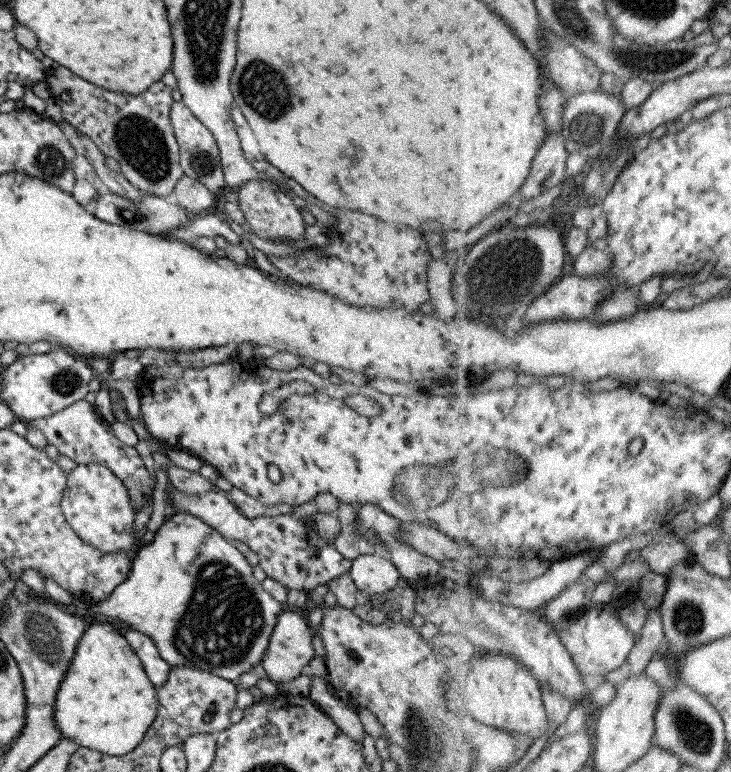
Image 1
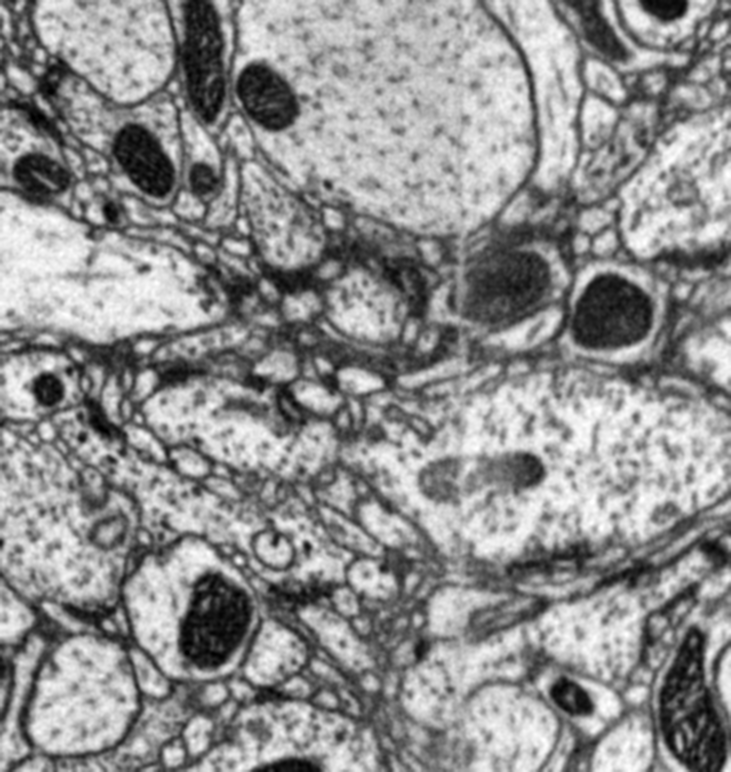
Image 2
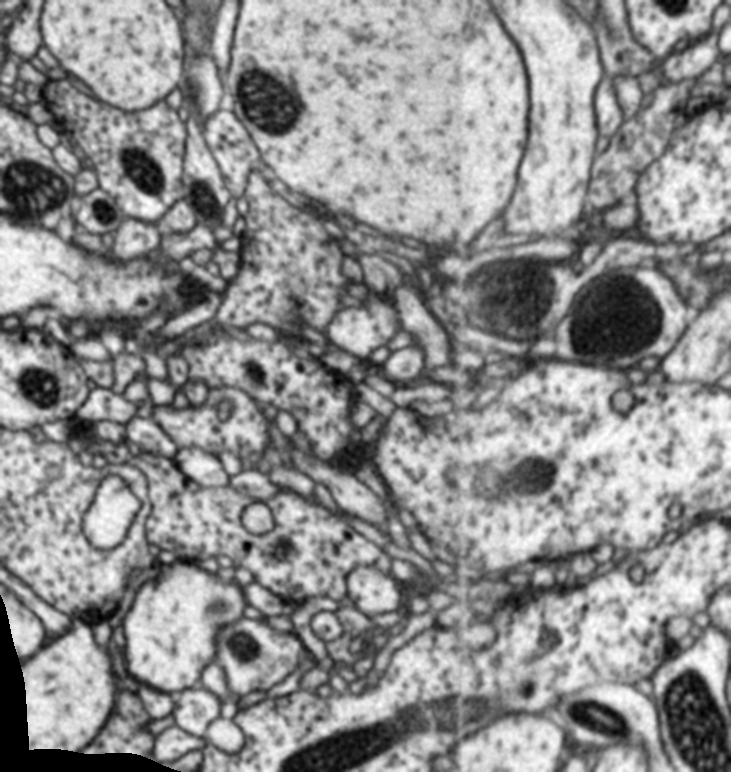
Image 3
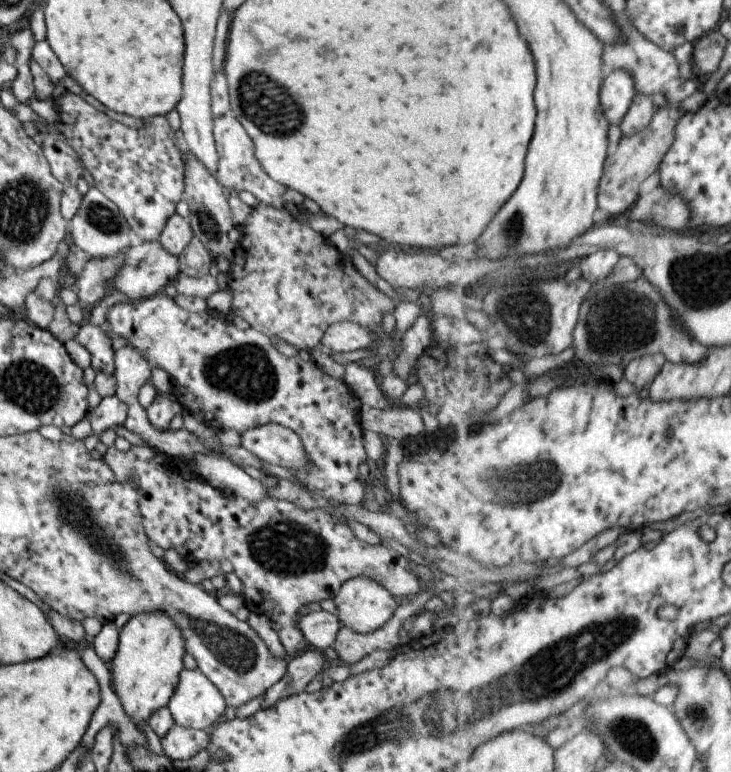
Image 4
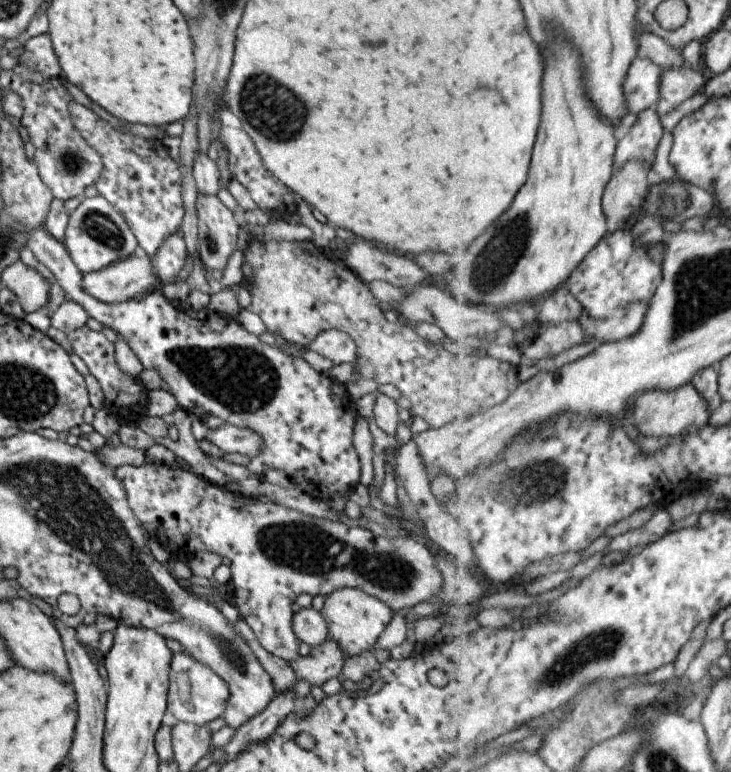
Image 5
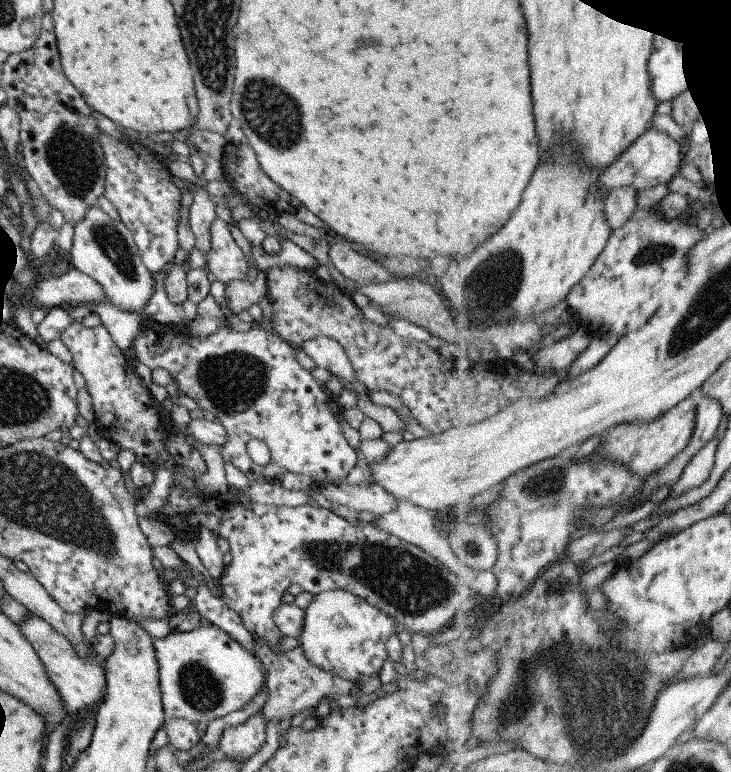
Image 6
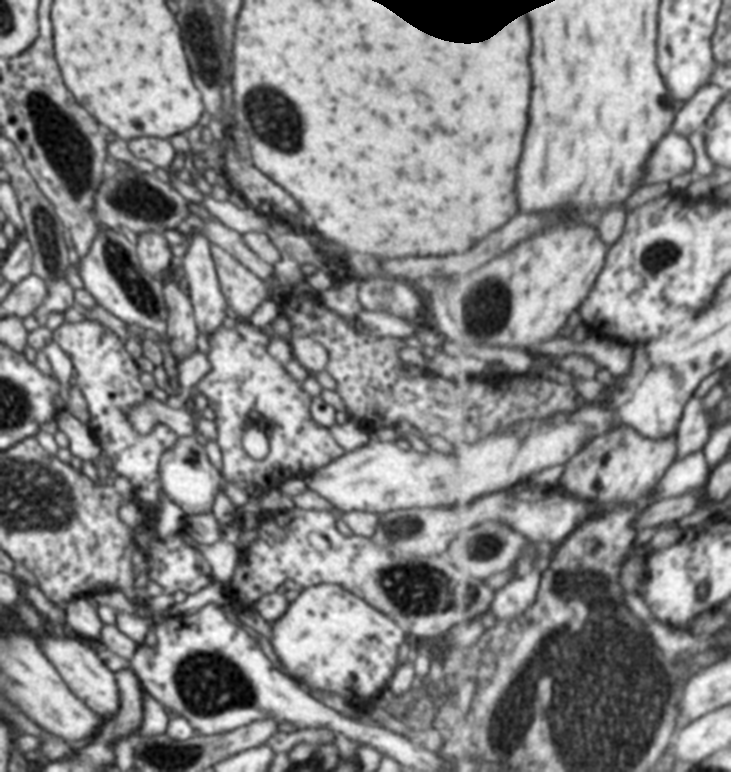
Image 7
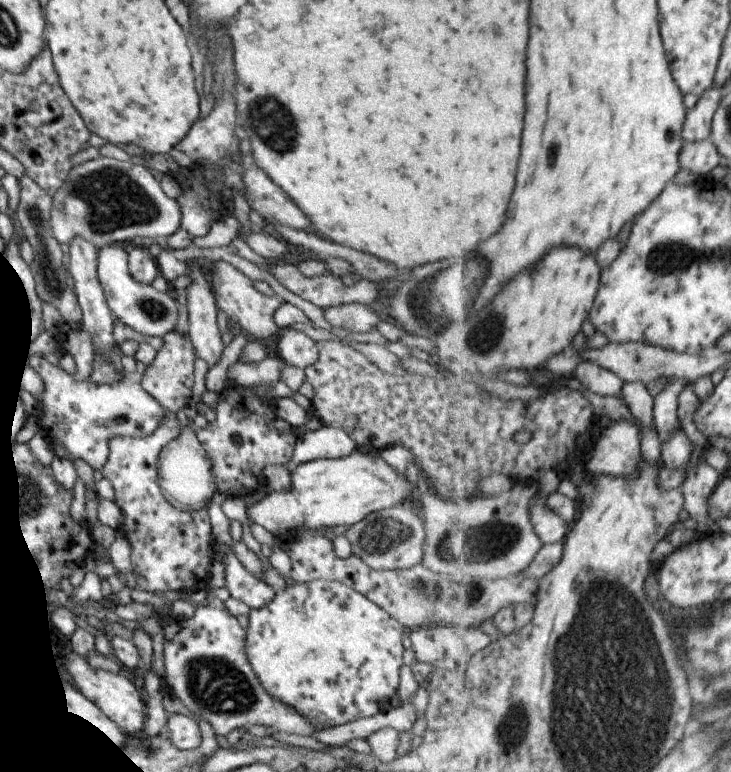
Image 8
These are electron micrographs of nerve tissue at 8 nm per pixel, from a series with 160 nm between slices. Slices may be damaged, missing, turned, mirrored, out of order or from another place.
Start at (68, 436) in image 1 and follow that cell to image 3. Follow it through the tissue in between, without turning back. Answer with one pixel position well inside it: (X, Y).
(307, 554)

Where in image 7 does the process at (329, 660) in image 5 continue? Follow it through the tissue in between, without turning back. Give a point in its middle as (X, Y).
(158, 758)

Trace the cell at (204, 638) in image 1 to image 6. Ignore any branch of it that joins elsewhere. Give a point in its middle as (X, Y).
(130, 713)

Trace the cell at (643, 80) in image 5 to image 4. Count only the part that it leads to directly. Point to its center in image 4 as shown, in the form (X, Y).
(619, 92)

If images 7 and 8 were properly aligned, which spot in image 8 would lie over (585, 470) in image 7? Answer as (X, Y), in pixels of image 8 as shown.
(585, 470)

